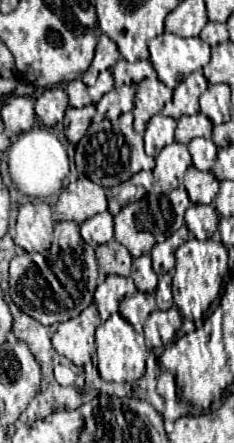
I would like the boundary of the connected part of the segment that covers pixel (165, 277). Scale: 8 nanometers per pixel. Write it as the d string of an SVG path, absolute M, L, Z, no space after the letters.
M162 274L158 280L158 288L156 288L156 302L160 310L168 310L174 306L172 300L172 274Z

